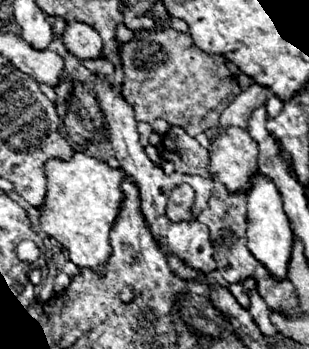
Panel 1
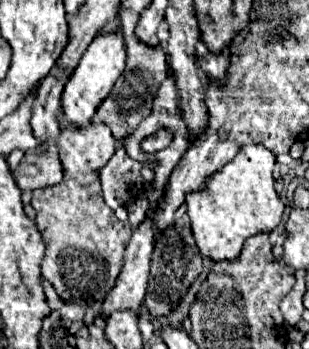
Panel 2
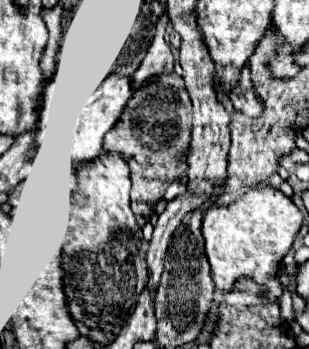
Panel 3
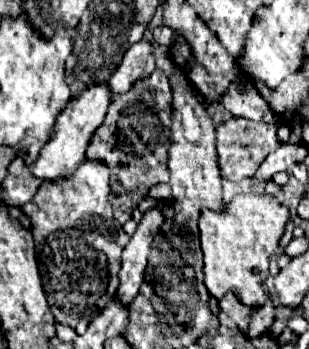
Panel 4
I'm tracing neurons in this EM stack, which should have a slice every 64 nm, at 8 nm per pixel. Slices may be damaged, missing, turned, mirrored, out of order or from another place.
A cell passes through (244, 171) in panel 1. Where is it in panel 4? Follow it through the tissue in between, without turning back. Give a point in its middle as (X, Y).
(79, 245)

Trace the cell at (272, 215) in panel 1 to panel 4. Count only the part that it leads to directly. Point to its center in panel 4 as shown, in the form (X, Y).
(65, 153)

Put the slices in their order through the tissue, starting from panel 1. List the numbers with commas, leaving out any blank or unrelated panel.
1, 2, 3, 4

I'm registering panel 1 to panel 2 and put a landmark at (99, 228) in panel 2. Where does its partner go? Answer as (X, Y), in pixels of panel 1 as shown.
(164, 98)

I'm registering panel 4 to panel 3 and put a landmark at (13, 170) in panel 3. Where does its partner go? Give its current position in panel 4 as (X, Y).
(30, 177)

